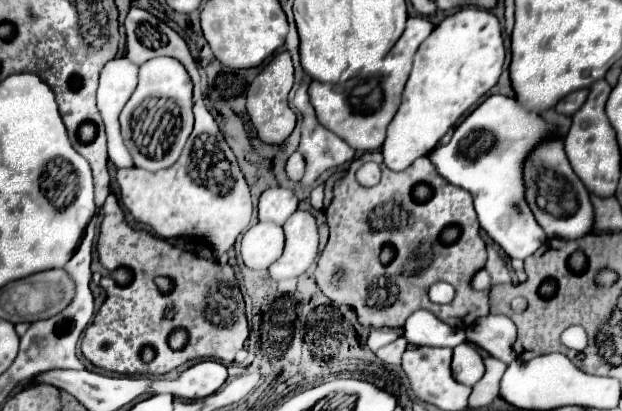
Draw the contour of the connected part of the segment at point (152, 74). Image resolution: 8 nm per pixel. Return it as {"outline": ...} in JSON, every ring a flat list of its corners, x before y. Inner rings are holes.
{"outline":[[152,58,140,66,138,88,120,114,122,138,134,156,134,164,144,170,162,170,172,166,194,124,192,116,192,80,176,58]]}

